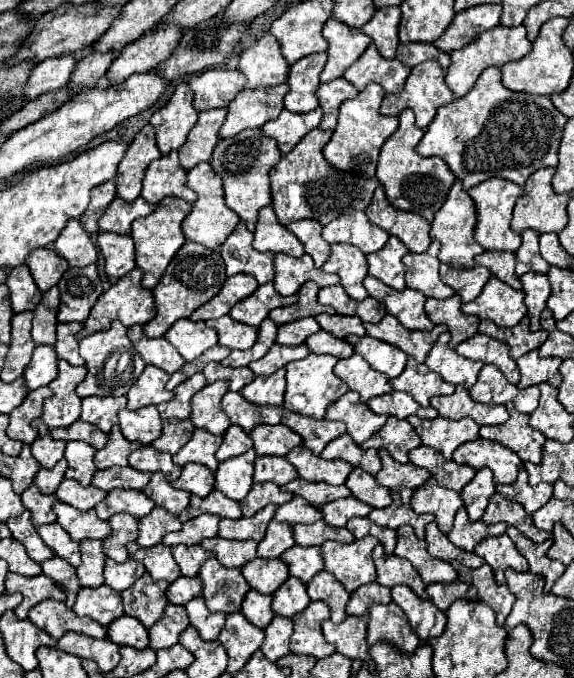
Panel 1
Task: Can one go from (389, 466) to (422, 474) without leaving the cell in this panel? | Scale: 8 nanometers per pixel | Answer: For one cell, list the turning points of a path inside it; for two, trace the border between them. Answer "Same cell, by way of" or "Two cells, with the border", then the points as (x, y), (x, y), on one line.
Same cell, by way of (404, 476)

